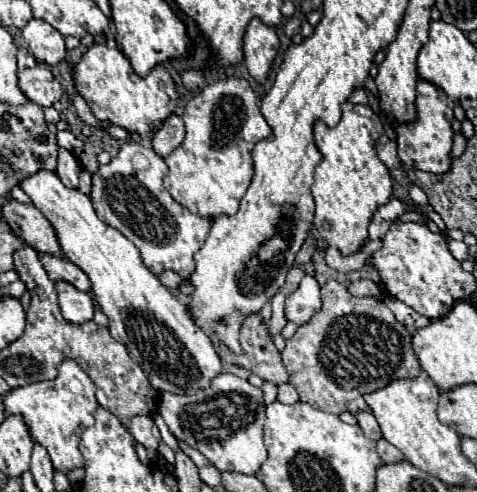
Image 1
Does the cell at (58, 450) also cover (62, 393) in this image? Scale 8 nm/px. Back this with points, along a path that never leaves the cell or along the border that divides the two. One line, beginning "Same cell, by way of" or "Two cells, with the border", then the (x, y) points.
Same cell, by way of (55, 429), (59, 404)

